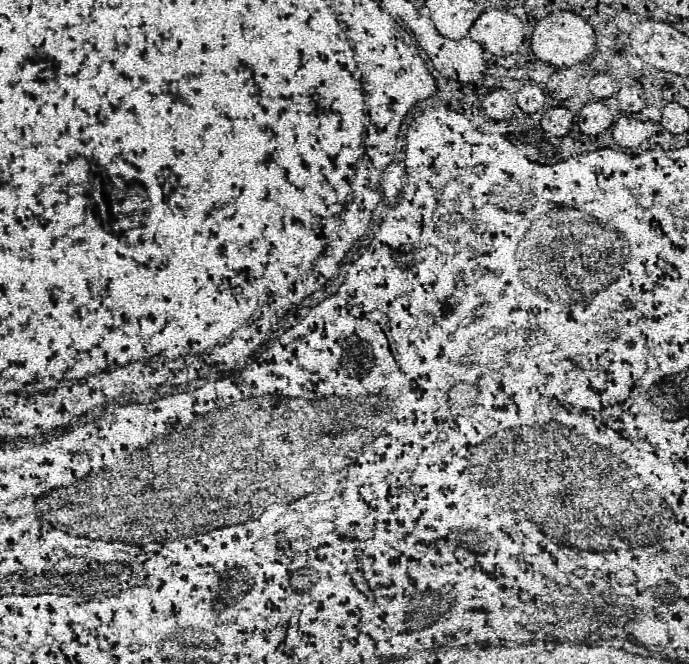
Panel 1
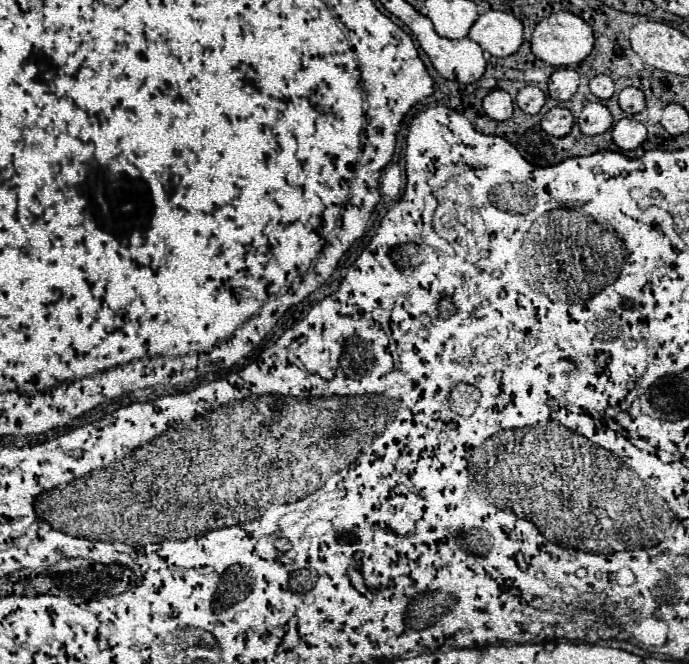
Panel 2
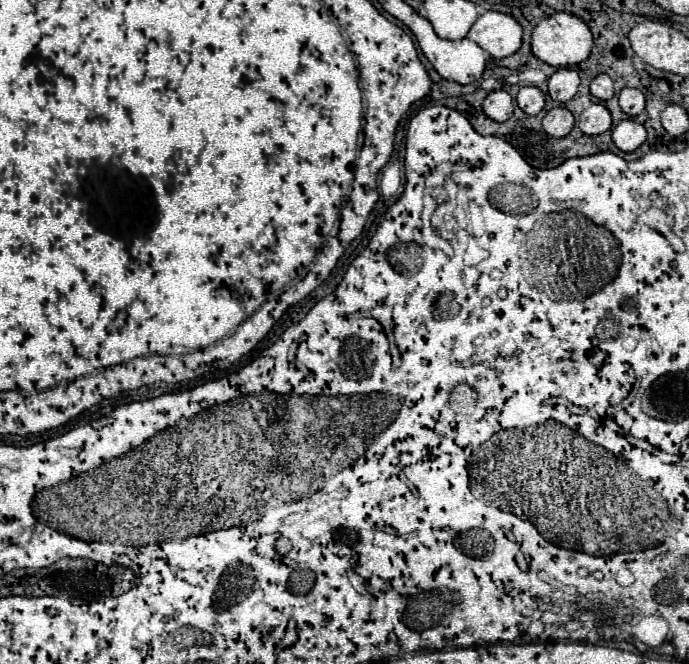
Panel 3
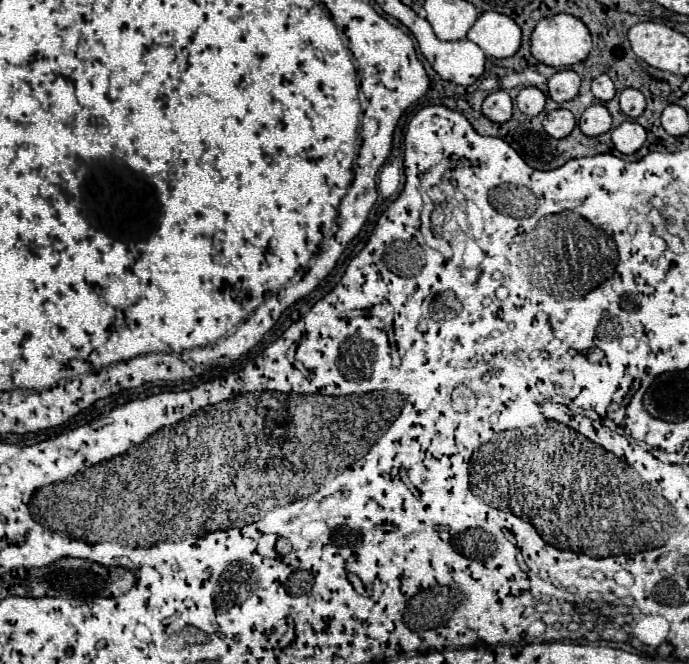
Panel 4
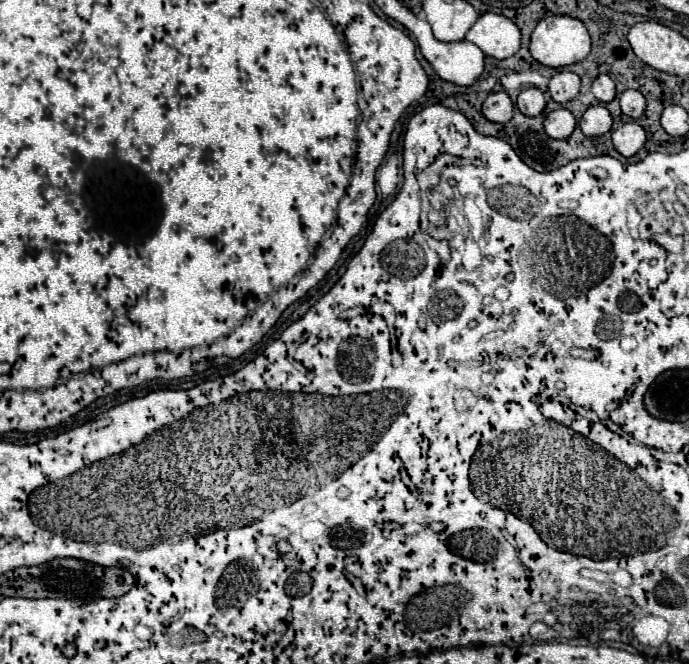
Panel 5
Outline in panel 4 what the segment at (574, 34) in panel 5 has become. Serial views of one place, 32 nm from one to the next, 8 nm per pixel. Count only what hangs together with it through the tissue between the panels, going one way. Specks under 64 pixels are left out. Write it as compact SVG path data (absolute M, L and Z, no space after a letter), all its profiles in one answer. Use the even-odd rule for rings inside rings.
M556 14L542 18L530 42L532 56L548 66L564 68L582 62L592 48L590 32L582 20L570 14Z

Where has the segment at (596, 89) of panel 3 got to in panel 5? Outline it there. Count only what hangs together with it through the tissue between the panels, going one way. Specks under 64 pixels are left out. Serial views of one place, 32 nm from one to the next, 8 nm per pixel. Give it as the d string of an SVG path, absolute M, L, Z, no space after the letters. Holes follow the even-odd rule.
M606 74L598 76L592 84L592 94L604 104L612 102L616 98L616 88L614 88L614 82L610 80L610 76L606 76Z

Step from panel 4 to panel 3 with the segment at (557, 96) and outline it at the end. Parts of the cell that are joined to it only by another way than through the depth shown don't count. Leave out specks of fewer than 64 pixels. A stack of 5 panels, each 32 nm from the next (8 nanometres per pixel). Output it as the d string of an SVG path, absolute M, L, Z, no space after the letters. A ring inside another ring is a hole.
M564 68L548 78L548 94L556 102L572 100L578 94L578 88L580 88L580 76L576 70Z

